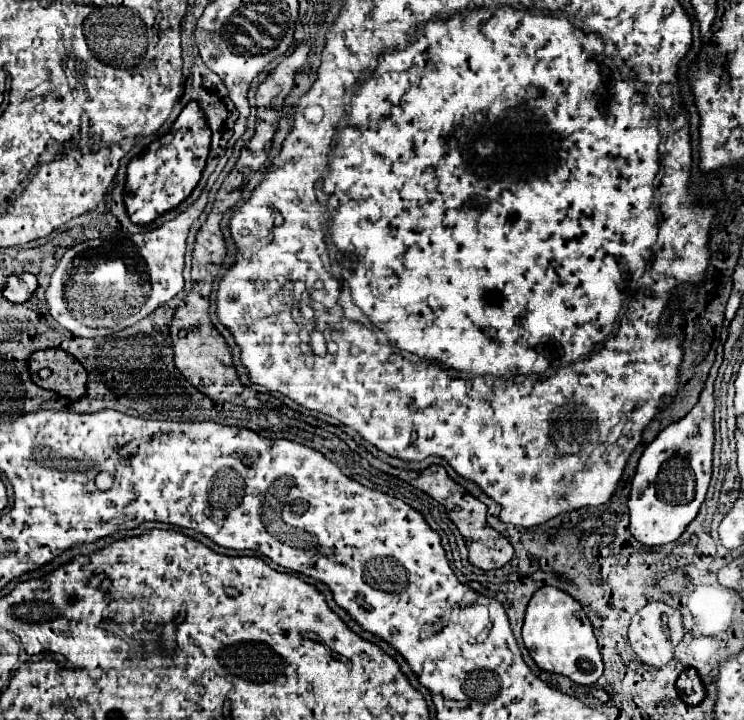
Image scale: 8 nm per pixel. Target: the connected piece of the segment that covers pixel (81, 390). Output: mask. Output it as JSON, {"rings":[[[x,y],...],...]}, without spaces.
{"rings":[[[43,349],[35,351],[29,359],[29,369],[51,369],[51,375],[41,381],[33,381],[35,385],[53,391],[61,397],[67,397],[71,401],[77,401],[85,395],[85,383],[87,383],[87,371],[81,367],[75,357],[65,353],[63,349]]]}

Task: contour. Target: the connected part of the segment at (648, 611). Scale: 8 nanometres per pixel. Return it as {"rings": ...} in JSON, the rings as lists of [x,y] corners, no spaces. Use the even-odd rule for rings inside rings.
{"rings":[[[649,603],[639,609],[629,625],[629,643],[637,657],[651,667],[665,667],[673,659],[673,649],[683,637],[683,620],[680,611],[665,603]]]}

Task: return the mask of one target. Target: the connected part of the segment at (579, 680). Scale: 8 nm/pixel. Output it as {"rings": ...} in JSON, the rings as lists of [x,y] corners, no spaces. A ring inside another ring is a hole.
{"rings":[[[541,587],[533,593],[523,623],[523,641],[539,669],[569,677],[577,685],[593,685],[603,675],[603,661],[591,621],[581,605],[561,589]]]}

